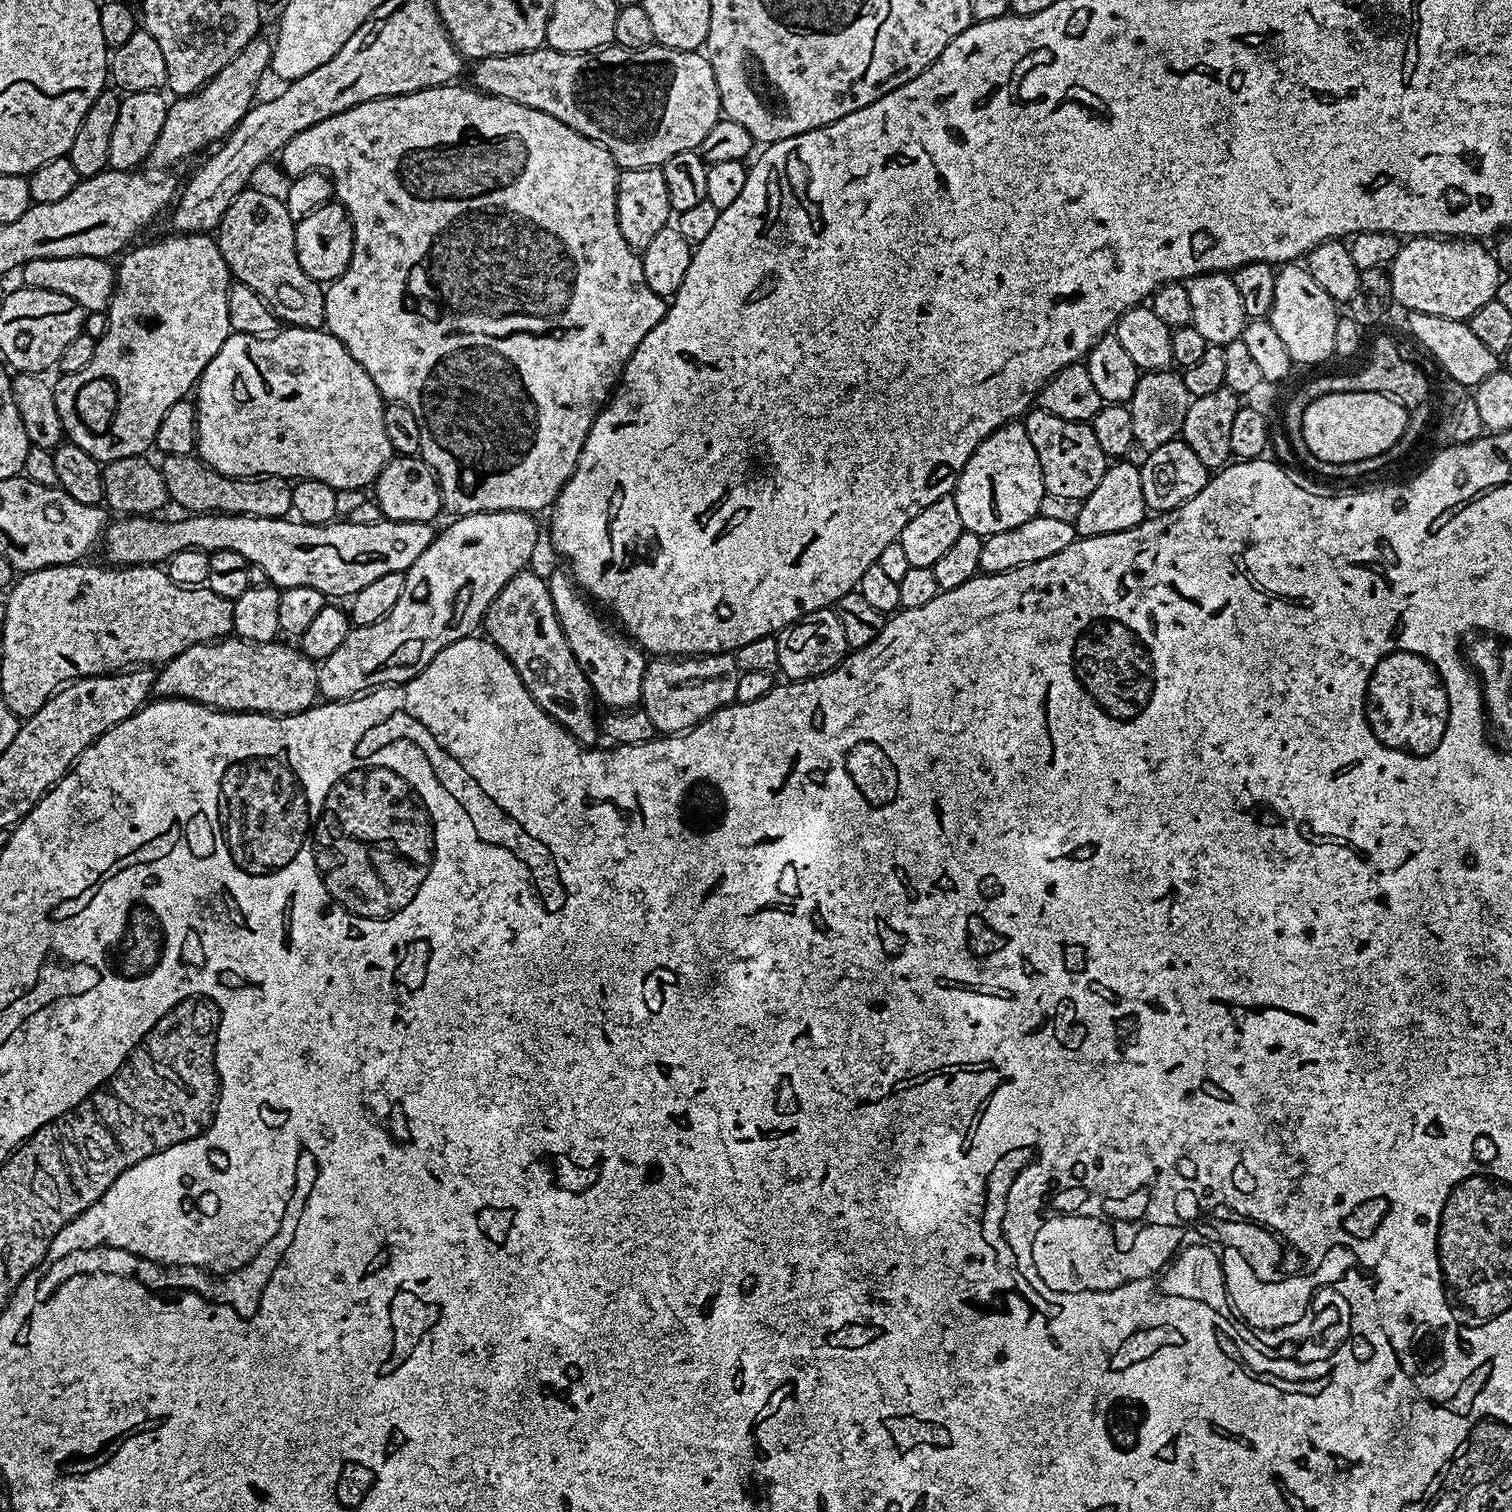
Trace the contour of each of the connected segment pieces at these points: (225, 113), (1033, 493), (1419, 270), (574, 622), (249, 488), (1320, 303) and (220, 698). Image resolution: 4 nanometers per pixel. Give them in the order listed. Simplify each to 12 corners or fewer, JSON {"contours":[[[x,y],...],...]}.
{"contours":[[[257,34],[205,88],[173,99],[147,167],[233,132],[257,103],[273,41]],[[1020,422],[970,454],[954,489],[982,537],[1037,516],[1044,475]],[[1414,236],[1390,265],[1408,312],[1467,321],[1502,269],[1476,238]],[[561,570],[547,577],[570,650],[608,710],[640,704],[643,651]],[[195,455],[164,456],[169,501],[188,514],[284,518],[282,476],[224,476]],[[1289,262],[1266,319],[1293,365],[1333,359],[1336,301]],[[299,647],[182,650],[153,693],[222,712],[298,714],[320,696]]]}

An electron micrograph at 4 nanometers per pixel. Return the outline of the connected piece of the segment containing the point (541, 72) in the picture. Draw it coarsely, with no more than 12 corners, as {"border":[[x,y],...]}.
{"border":[[659,46],[475,61],[470,84],[558,118],[620,170],[722,119],[707,55]]}

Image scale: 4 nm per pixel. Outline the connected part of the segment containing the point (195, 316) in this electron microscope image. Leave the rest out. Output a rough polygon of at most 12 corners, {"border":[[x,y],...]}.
{"border":[[208,234],[119,257],[108,329],[54,384],[65,437],[144,456],[232,332]]}

